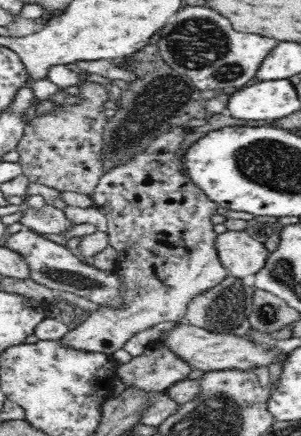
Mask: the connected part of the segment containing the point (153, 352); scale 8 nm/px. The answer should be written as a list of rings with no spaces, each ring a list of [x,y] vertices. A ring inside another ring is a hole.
[[[160,341],[154,342],[141,356],[116,366],[116,378],[126,388],[136,388],[149,394],[163,393],[172,384],[185,379],[190,366],[173,354]]]

